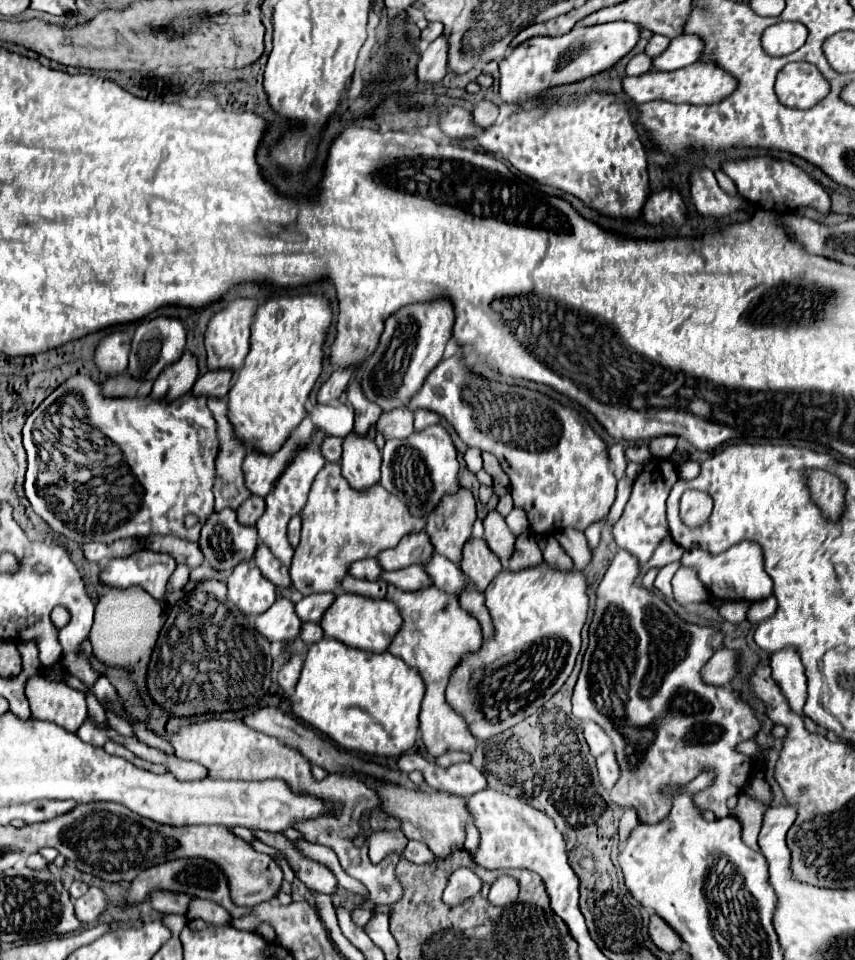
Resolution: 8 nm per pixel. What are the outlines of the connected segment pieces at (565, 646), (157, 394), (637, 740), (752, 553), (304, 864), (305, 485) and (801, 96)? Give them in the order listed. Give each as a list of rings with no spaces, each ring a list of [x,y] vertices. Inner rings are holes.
[[[547,562],[519,572],[499,572],[485,590],[485,596],[497,634],[491,640],[484,640],[477,652],[463,658],[453,670],[447,686],[447,702],[467,720],[477,740],[487,740],[531,716],[565,684],[581,650],[581,628],[589,610],[585,574],[557,570]],[[511,662],[531,662],[531,674],[527,680],[519,678],[521,670],[515,670],[517,666]],[[527,686],[533,686],[533,690]],[[505,698],[515,698],[511,700],[513,712],[509,712],[511,704]],[[485,706],[495,708],[495,720],[487,718],[487,710],[493,708]]]
[[[185,350],[185,356],[181,356],[177,364],[169,364],[169,368],[165,368],[161,376],[157,376],[151,394],[153,398],[175,400],[193,388],[197,376],[199,376],[197,358],[189,350]]]
[[[619,550],[597,588],[597,606],[589,628],[589,648],[573,692],[573,714],[579,720],[597,722],[613,738],[621,778],[611,788],[611,804],[619,808],[633,806],[639,812],[639,822],[655,824],[669,814],[673,804],[673,794],[665,792],[665,788],[681,788],[691,782],[699,770],[711,768],[717,772],[715,784],[693,794],[693,800],[699,808],[713,810],[715,816],[723,818],[729,814],[725,804],[727,798],[737,796],[751,774],[751,758],[745,760],[735,746],[743,740],[751,740],[759,732],[759,720],[755,710],[743,702],[735,690],[721,692],[717,686],[701,680],[701,668],[717,652],[721,636],[707,626],[679,624],[677,614],[669,608],[663,596],[641,586],[638,573],[637,559],[629,552]]]
[[[739,542],[731,546],[723,554],[707,554],[705,550],[687,550],[681,558],[683,566],[691,566],[697,570],[699,578],[709,588],[711,596],[719,600],[765,600],[773,594],[773,582],[763,568],[763,552],[761,546],[755,542]]]
[[[259,830],[259,832],[255,832],[255,836],[263,844],[283,852],[283,856],[287,858],[289,865],[281,858],[276,858],[275,861],[281,867],[285,881],[292,884],[294,877],[297,876],[310,890],[327,895],[331,895],[336,891],[338,884],[335,874],[325,864],[303,856],[301,850],[291,840],[287,840],[283,834],[269,834],[269,832],[261,832]],[[293,872],[295,872],[295,875]]]
[[[317,430],[315,432],[315,436],[311,438],[311,442],[303,448],[303,450],[299,450],[297,454],[295,454],[295,458],[293,458],[293,462],[287,466],[287,470],[281,474],[281,478],[275,482],[275,488],[273,488],[273,492],[265,498],[265,502],[267,502],[267,510],[265,510],[265,514],[257,520],[257,530],[259,530],[259,540],[263,542],[263,544],[267,544],[269,548],[271,548],[271,552],[289,568],[289,564],[291,564],[291,560],[293,560],[293,552],[295,552],[295,548],[289,544],[289,540],[287,540],[287,524],[289,524],[289,520],[293,518],[293,516],[297,516],[303,508],[305,508],[305,504],[307,504],[307,496],[309,496],[309,490],[311,490],[311,484],[313,484],[313,480],[315,480],[315,476],[317,476],[317,472],[325,466],[325,458],[319,454],[319,444],[321,444],[321,440],[325,438],[325,434],[321,432],[321,430]]]
[[[789,62],[777,74],[774,89],[782,104],[803,110],[827,96],[829,84],[813,64]]]

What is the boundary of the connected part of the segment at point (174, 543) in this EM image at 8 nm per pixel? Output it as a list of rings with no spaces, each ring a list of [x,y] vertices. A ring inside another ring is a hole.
[[[149,536],[145,540],[145,548],[151,548],[155,552],[165,552],[165,554],[173,556],[173,560],[177,564],[185,564],[189,568],[203,564],[199,546],[195,542],[181,540],[177,536]]]

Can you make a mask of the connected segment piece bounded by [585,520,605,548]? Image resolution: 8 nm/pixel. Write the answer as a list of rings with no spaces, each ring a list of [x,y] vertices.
[[[599,520],[599,522],[591,524],[591,526],[585,530],[585,536],[587,536],[591,548],[595,548],[595,546],[599,544],[599,536],[601,536],[601,528],[603,528],[603,524],[605,524],[605,520]]]

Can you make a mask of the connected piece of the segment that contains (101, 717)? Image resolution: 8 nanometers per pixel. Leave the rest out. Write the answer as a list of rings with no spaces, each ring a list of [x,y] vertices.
[[[92,692],[86,695],[86,703],[88,716],[93,718],[98,726],[108,726],[105,711]]]

